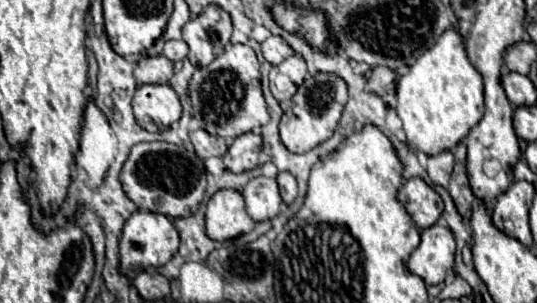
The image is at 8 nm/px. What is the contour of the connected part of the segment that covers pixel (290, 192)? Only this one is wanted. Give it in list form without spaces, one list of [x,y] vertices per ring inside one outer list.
[[[278,173],[276,181],[278,181],[278,187],[280,187],[280,195],[282,195],[282,201],[284,201],[286,205],[290,205],[290,203],[296,199],[296,195],[298,195],[296,179],[294,179],[290,173]]]

